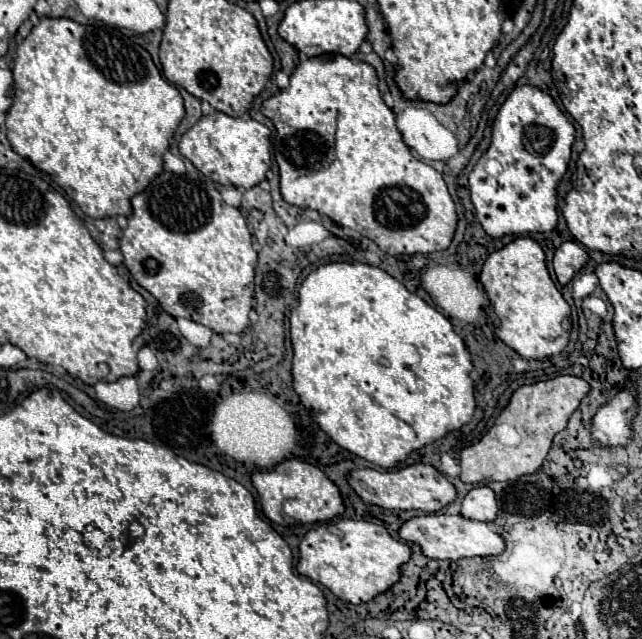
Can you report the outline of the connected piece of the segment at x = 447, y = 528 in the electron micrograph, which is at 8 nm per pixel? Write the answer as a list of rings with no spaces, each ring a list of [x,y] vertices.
[[[422,514],[416,518],[410,518],[400,528],[400,538],[408,542],[416,542],[422,546],[422,552],[428,558],[440,558],[440,560],[458,560],[468,556],[496,556],[502,554],[506,548],[504,538],[490,526],[490,522],[470,520],[462,514]]]

